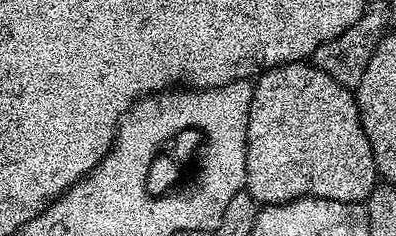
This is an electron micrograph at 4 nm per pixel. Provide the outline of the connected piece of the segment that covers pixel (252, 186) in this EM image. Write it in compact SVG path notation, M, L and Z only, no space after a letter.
M308 61L284 62L256 75L247 120L245 189L258 204L293 202L296 198L326 198L361 204L378 185L375 156L361 127L357 99L350 87L339 85L327 72Z

